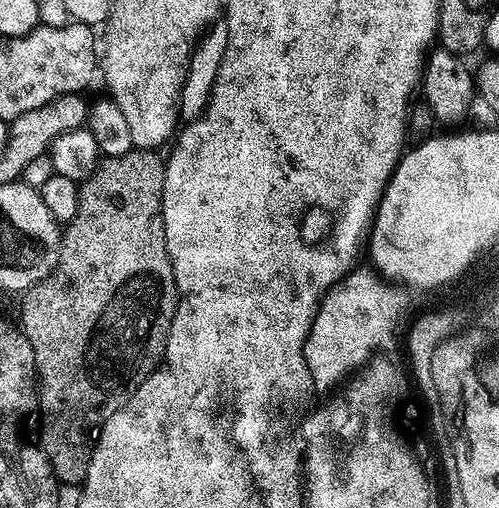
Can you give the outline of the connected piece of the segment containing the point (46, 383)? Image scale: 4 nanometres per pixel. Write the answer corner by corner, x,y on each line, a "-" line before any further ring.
128,148
125,154
116,154
113,158
105,157
96,171
83,182
80,187
80,199
78,200
78,212
74,214
74,220
70,220
60,235
60,262
38,284
34,284
29,290
23,291
20,302
19,325
24,331
26,340
30,340
30,348
34,348
34,360
36,361
36,377
38,379
38,414
40,410
40,442
39,449
44,451
48,463
56,476
57,483
66,486
80,486
84,477
88,474
88,465
92,459
93,443
88,442
87,430
95,431
103,426
104,421
118,408
134,396
134,392
149,376
154,373
164,357
166,340
170,332
170,324
174,320
174,312
178,295
176,281
174,280
174,268
172,257
166,248
166,232
164,231
164,217
162,216
162,188
164,187
164,163
163,157
159,158
156,150
138,150

